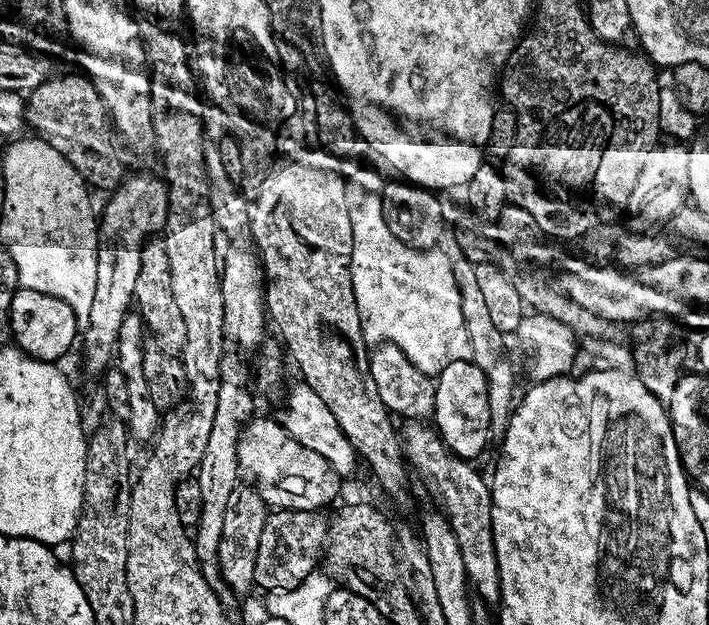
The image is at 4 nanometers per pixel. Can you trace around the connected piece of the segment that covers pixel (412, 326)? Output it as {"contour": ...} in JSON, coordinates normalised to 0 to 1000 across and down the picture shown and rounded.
{"contour":[[[513,269],[495,277],[489,290],[488,330],[494,336],[494,362],[499,366],[499,406],[496,408],[496,456],[505,502],[511,515],[513,542],[520,552],[554,550],[590,586],[590,592],[605,598],[619,598],[635,579],[646,579],[664,571],[663,547],[652,509],[652,483],[646,458],[640,448],[638,411],[619,395],[590,398],[573,394],[550,374],[542,347],[539,286],[530,275]]]}

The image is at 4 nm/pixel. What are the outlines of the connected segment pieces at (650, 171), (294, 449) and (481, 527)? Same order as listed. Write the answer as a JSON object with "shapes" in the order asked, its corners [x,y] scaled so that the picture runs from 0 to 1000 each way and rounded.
{"shapes":[[[[931,227],[917,246],[917,253],[911,253],[911,266],[906,266],[906,278],[900,278],[894,310],[889,310],[883,328],[883,346],[891,350],[893,373],[901,374],[924,366],[927,358],[937,358],[955,336],[966,331],[973,298],[970,240],[972,232],[965,227]]],[[[357,669],[344,680],[344,688],[339,694],[339,712],[333,715],[333,733],[339,738],[339,755],[350,760],[351,770],[358,771],[358,779],[367,789],[368,797],[384,816],[432,816],[443,819],[456,814],[456,806],[463,806],[480,787],[481,763],[474,760],[472,752],[454,733],[454,726],[443,726],[443,720],[432,720],[395,680],[394,670],[365,672]]],[[[578,672],[567,685],[567,718],[574,741],[584,747],[584,755],[594,762],[609,779],[612,792],[621,798],[623,824],[639,845],[640,859],[646,864],[646,875],[652,886],[652,899],[656,901],[656,915],[660,920],[660,933],[669,942],[684,968],[694,970],[705,958],[705,914],[702,912],[702,893],[697,880],[697,848],[694,846],[694,784],[687,766],[683,768],[666,750],[661,738],[639,730],[621,701],[608,677],[597,672]]]]}

